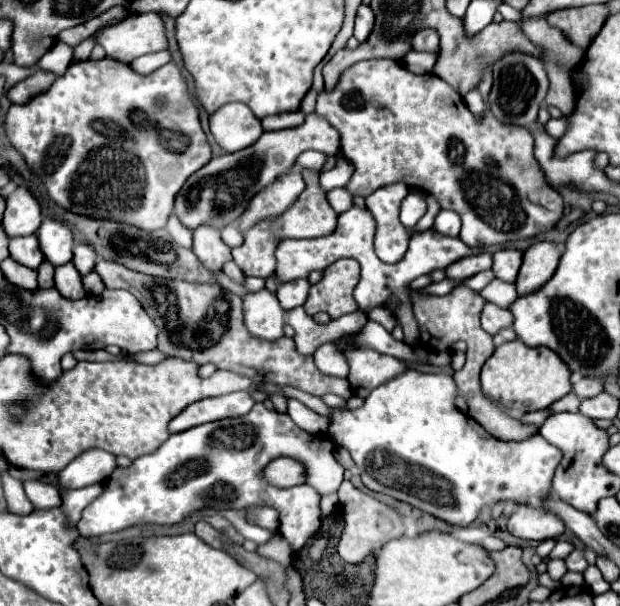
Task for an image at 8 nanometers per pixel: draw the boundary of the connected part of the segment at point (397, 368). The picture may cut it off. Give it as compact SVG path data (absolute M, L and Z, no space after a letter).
M347 349L345 351L349 363L349 377L351 389L359 397L367 397L379 383L403 373L407 365L391 355L381 355L371 349Z

